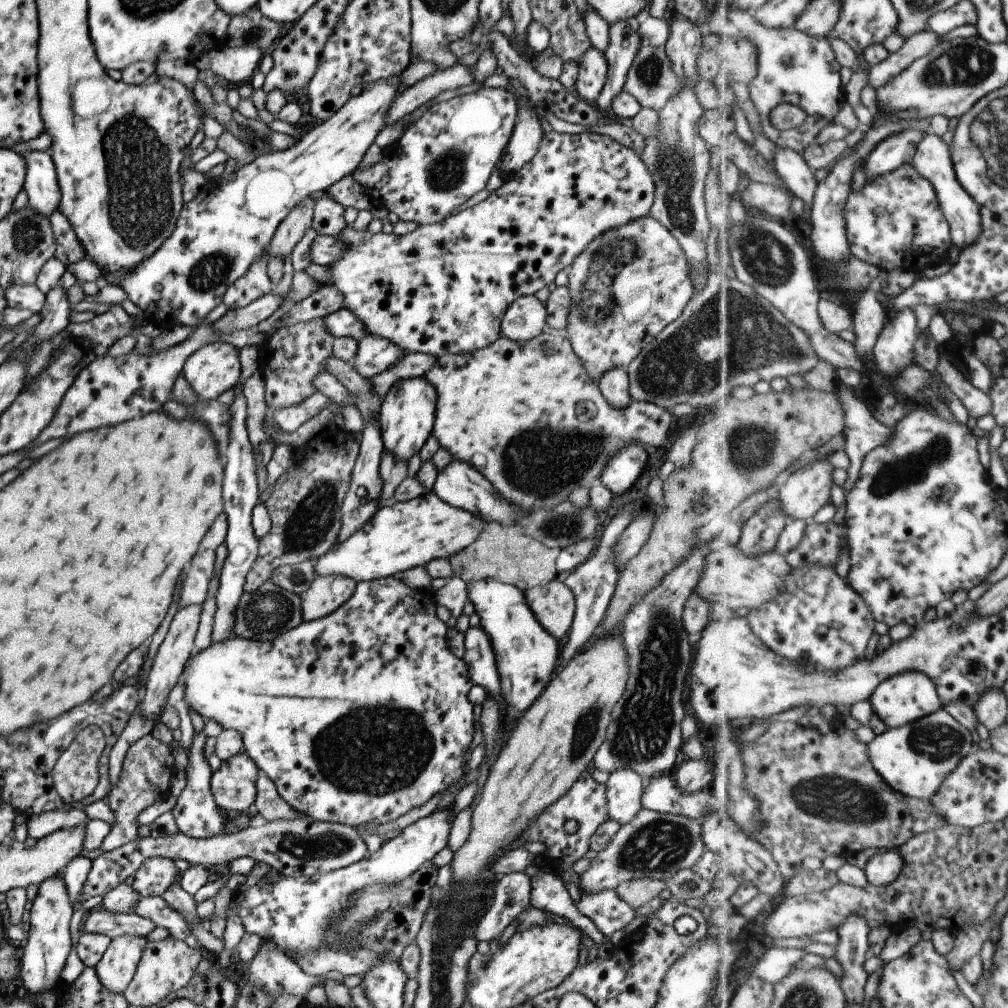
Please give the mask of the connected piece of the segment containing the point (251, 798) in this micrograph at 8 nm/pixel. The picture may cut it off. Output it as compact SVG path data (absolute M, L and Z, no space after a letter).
M246 751L222 762L211 774L211 791L216 804L226 815L247 813L255 804L260 768Z

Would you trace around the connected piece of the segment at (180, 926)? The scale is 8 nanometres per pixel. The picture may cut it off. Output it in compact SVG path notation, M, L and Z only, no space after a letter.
M163 897L140 898L138 904L134 906L134 913L152 920L156 927L160 926L160 928L168 930L170 937L176 940L184 941L192 933L192 928L186 922L186 918L180 912L176 912L174 908L170 908Z

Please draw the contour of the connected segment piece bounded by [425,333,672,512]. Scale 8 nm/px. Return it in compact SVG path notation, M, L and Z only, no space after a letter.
M540 333L536 338L528 342L516 342L501 336L496 342L486 348L481 348L479 351L457 355L443 354L436 357L436 364L429 368L425 378L428 384L432 384L436 388L436 394L438 394L433 435L438 440L439 446L444 446L454 456L455 460L466 462L471 464L473 468L478 469L478 472L481 472L494 485L494 490L504 500L520 506L526 512L541 508L550 510L550 508L566 502L576 488L590 490L594 483L599 482L600 474L602 474L604 466L608 464L610 456L616 454L620 448L624 448L628 444L634 444L634 442L638 442L638 444L647 448L653 446L654 448L666 448L668 434L670 434L672 415L668 408L656 406L654 403L643 402L642 400L634 400L634 398L630 400L630 404L624 410L616 410L614 406L611 407L600 392L599 382L590 378L590 374L586 372L582 360L576 356L569 338L554 337L546 333Z

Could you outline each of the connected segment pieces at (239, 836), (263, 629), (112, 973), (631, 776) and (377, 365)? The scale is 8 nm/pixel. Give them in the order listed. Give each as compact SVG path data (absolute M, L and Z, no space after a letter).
M277 820L267 822L258 827L248 826L242 830L225 830L212 838L196 838L178 833L168 838L137 837L122 846L109 849L107 847L96 859L93 859L91 869L86 878L82 892L76 904L94 896L104 896L119 884L132 876L138 867L149 858L166 857L188 860L191 864L202 864L208 868L217 865L242 866L251 862L264 862L273 871L284 877L298 878L325 875L332 870L346 868L361 861L366 856L368 848L357 827L342 823L307 820Z
M271 581L259 587L258 591L244 592L234 616L236 616L234 618L234 635L260 641L274 640L276 636L296 628L304 621L300 596L287 590L282 590Z
M134 934L111 939L110 946L95 966L102 986L110 992L123 993L134 978L146 944L146 937Z
M616 768L610 774L605 784L609 820L624 825L640 812L644 783L645 779L630 768Z
M366 335L358 345L353 366L356 372L364 378L371 379L373 376L386 372L394 366L406 352L392 344L388 338L382 336Z

